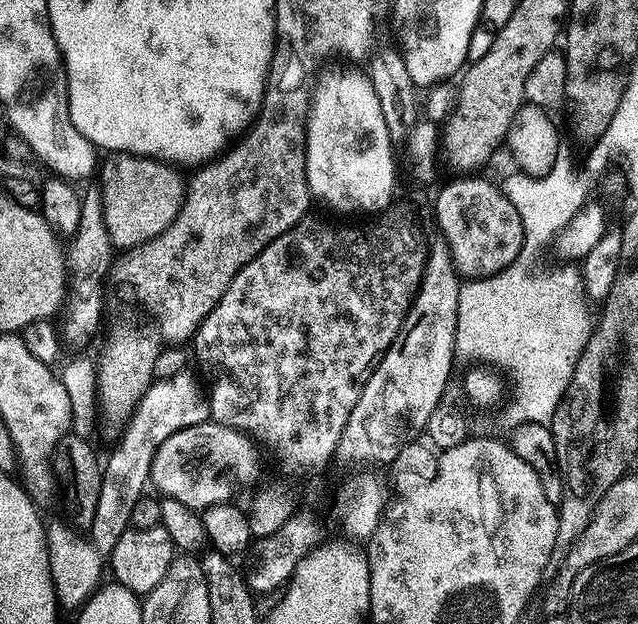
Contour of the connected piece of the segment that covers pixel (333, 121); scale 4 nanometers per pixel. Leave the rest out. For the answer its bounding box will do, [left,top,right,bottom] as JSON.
[307,70,395,216]

